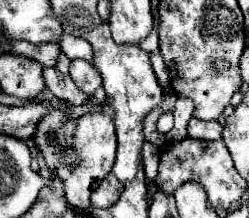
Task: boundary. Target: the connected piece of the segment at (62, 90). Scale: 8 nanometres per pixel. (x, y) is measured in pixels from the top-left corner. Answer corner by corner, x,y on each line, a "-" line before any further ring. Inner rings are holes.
45,68
43,70
43,78
45,78
45,84
47,88
53,92
55,98
59,100
65,100
69,102
71,106
81,106
81,104
87,104
89,102
89,94
81,92
75,82
71,80
71,76
63,76
57,68

